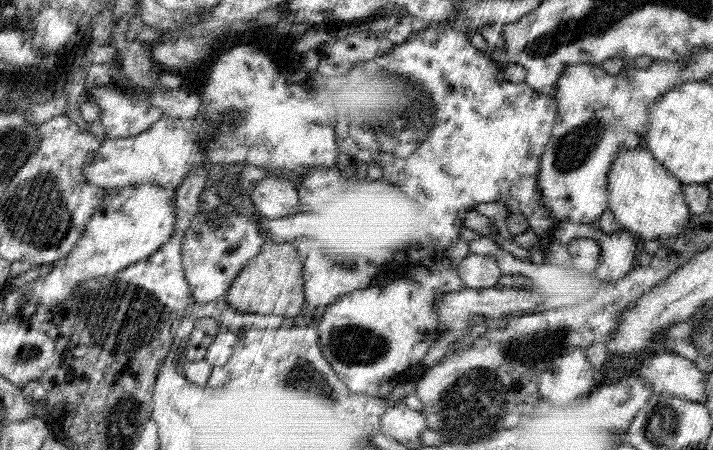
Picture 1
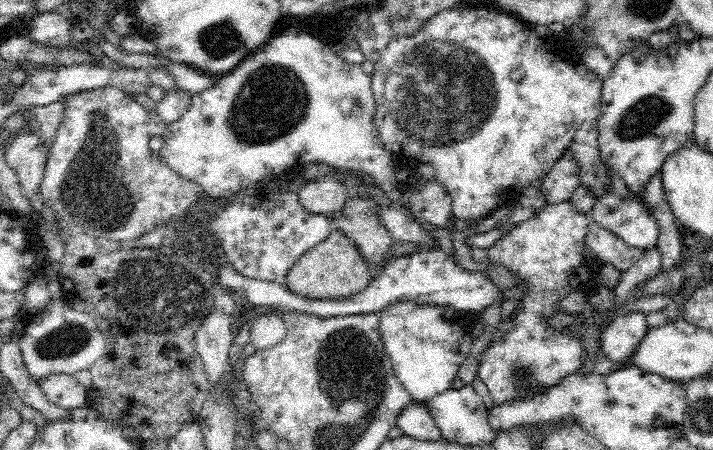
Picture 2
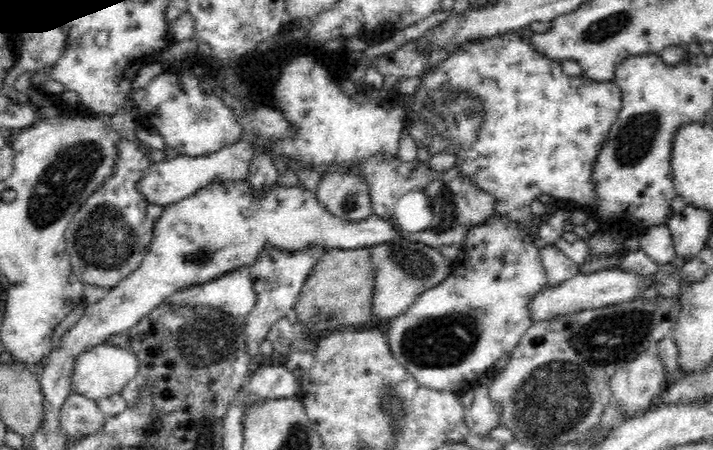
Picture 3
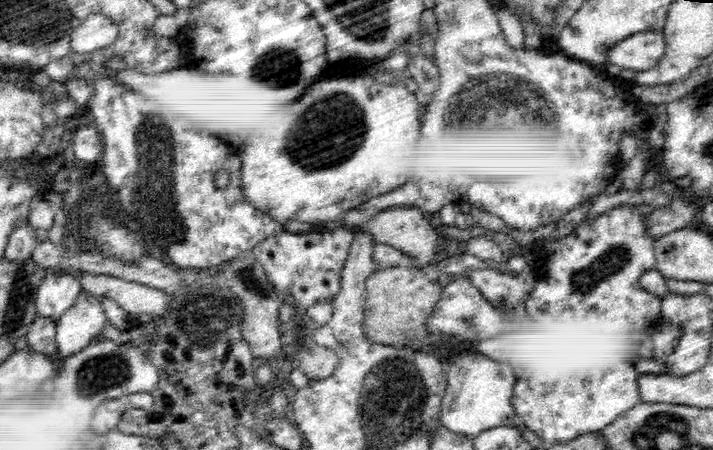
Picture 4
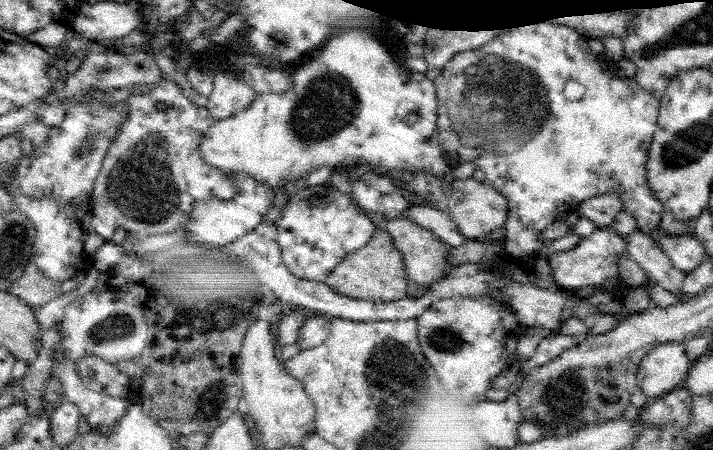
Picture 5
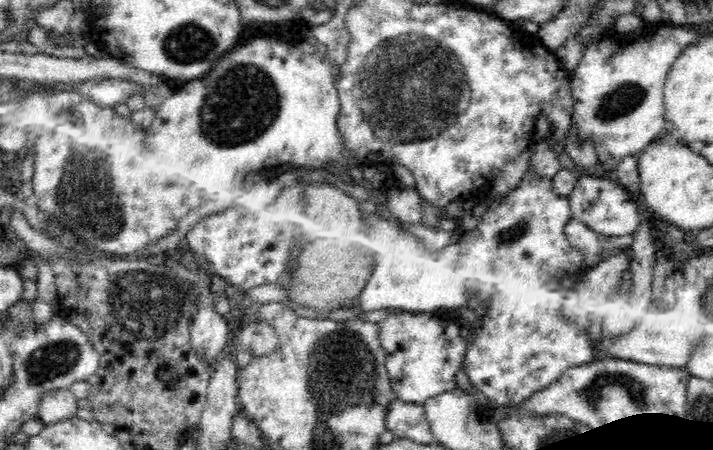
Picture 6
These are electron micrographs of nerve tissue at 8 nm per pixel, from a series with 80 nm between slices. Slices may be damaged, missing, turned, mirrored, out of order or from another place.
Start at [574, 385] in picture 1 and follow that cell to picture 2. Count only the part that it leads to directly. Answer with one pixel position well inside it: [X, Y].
[620, 339]

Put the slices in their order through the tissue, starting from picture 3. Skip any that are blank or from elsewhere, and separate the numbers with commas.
3, 1, 5, 2, 6, 4

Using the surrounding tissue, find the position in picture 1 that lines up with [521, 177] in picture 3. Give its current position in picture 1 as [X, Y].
[454, 181]

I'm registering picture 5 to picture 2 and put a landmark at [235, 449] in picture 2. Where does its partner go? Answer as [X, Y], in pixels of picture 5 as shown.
[272, 449]

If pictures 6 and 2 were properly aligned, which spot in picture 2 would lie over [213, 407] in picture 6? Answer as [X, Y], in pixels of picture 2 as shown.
[217, 400]

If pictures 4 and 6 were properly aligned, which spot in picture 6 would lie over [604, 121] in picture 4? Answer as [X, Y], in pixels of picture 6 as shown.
[516, 77]

